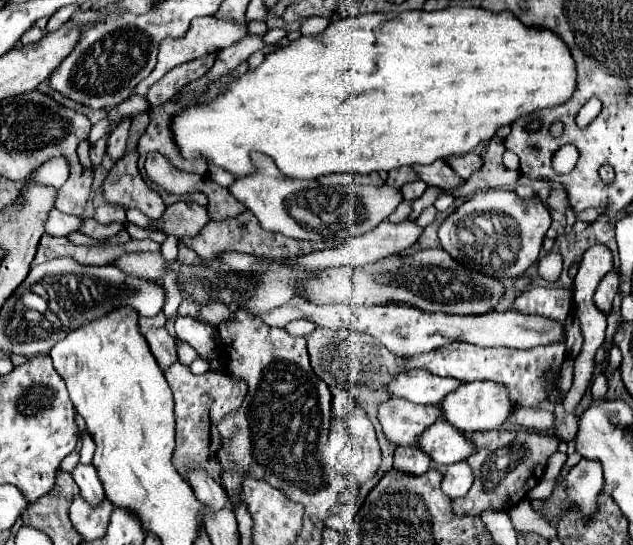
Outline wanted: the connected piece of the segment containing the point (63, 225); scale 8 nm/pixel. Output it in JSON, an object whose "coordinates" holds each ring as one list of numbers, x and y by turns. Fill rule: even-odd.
{"coordinates":[[53,209,53,215,49,215,49,223,45,223,45,233,51,235,69,235,75,231,81,231,81,219,79,217,69,217,57,209]]}

